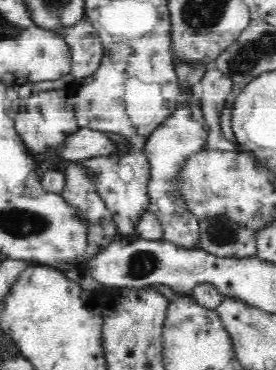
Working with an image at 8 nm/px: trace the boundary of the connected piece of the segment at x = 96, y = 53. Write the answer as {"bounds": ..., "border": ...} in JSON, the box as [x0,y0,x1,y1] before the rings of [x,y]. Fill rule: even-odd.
{"bounds":[18,17,107,98],"border":[[[84,17],[68,26],[61,26],[56,31],[70,47],[72,59],[70,73],[64,74],[59,80],[51,80],[51,82],[47,80],[47,82],[23,84],[18,91],[19,98],[29,97],[33,94],[33,90],[63,89],[72,82],[76,86],[78,82],[92,77],[100,69],[107,52],[103,47],[99,29],[87,21],[87,18]]]}

